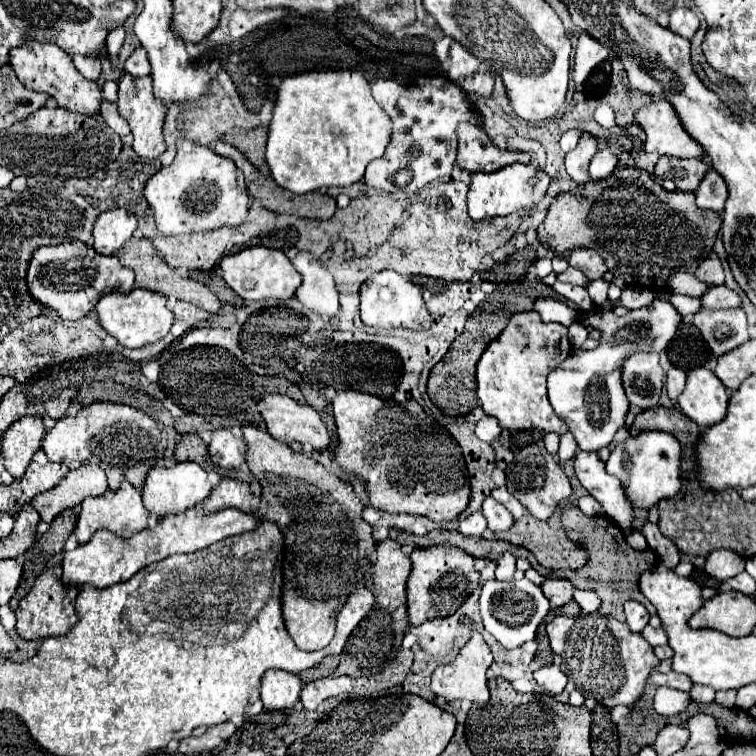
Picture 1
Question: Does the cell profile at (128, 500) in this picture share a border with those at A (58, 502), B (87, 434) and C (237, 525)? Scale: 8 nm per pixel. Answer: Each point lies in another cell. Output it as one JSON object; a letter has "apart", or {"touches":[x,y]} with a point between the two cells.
{"A":{"touches":[92,496]},"B":{"touches":[128,482]},"C":{"touches":[114,533]}}

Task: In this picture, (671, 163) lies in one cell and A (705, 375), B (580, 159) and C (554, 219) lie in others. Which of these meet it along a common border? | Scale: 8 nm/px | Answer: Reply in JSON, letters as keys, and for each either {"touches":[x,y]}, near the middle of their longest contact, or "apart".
{"A":"apart","B":"apart","C":{"touches":[685,190]}}

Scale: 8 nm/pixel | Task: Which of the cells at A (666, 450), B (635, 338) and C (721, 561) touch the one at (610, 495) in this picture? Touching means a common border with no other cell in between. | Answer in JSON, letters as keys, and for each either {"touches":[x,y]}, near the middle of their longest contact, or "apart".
{"A":{"touches":[621,484]},"B":{"touches":[587,451]},"C":"apart"}

